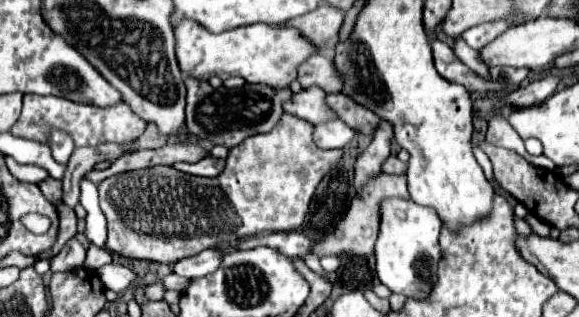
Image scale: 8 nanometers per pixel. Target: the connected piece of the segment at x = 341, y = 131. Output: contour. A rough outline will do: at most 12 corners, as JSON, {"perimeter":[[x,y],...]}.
{"perimeter":[[342,120],[314,128],[320,148],[344,148],[354,130]]}

